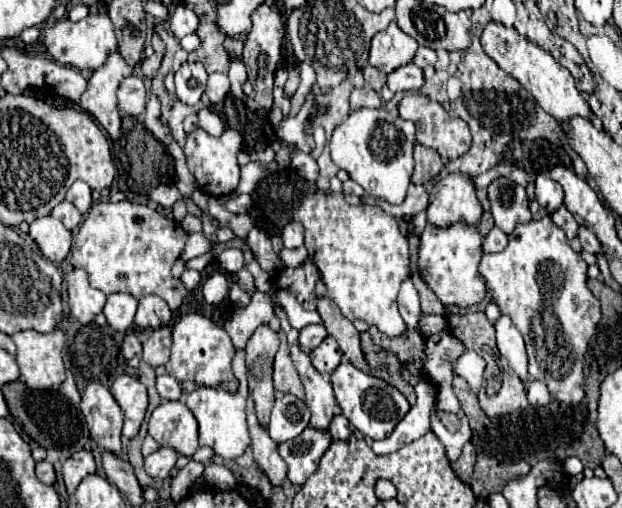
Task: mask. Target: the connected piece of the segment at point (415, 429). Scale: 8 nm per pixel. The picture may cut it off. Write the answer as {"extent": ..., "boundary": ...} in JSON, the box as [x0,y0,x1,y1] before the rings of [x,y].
{"extent":[373,380,435,454],"boundary":[[[419,380],[415,384],[415,394],[417,394],[415,406],[409,408],[405,418],[395,426],[393,434],[383,438],[383,440],[373,442],[375,454],[391,454],[391,452],[421,438],[423,434],[427,434],[431,430],[429,418],[431,418],[433,402],[435,402],[435,388],[427,380]]]}

